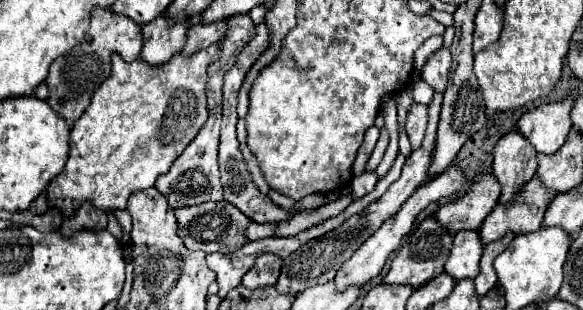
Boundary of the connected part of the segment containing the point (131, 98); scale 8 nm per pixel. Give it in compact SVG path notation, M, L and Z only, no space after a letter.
M216 44L212 48L200 50L188 58L176 54L164 68L144 68L140 60L128 64L120 60L120 56L112 56L112 74L110 78L94 92L90 108L80 116L70 132L68 140L68 162L56 180L48 184L48 204L60 210L62 216L72 216L84 202L90 202L94 208L104 212L108 210L124 210L126 200L136 190L146 190L154 186L156 178L166 174L174 160L182 154L182 150L194 140L198 130L204 126L208 118L206 110L206 80L208 80L208 64L216 60Z

